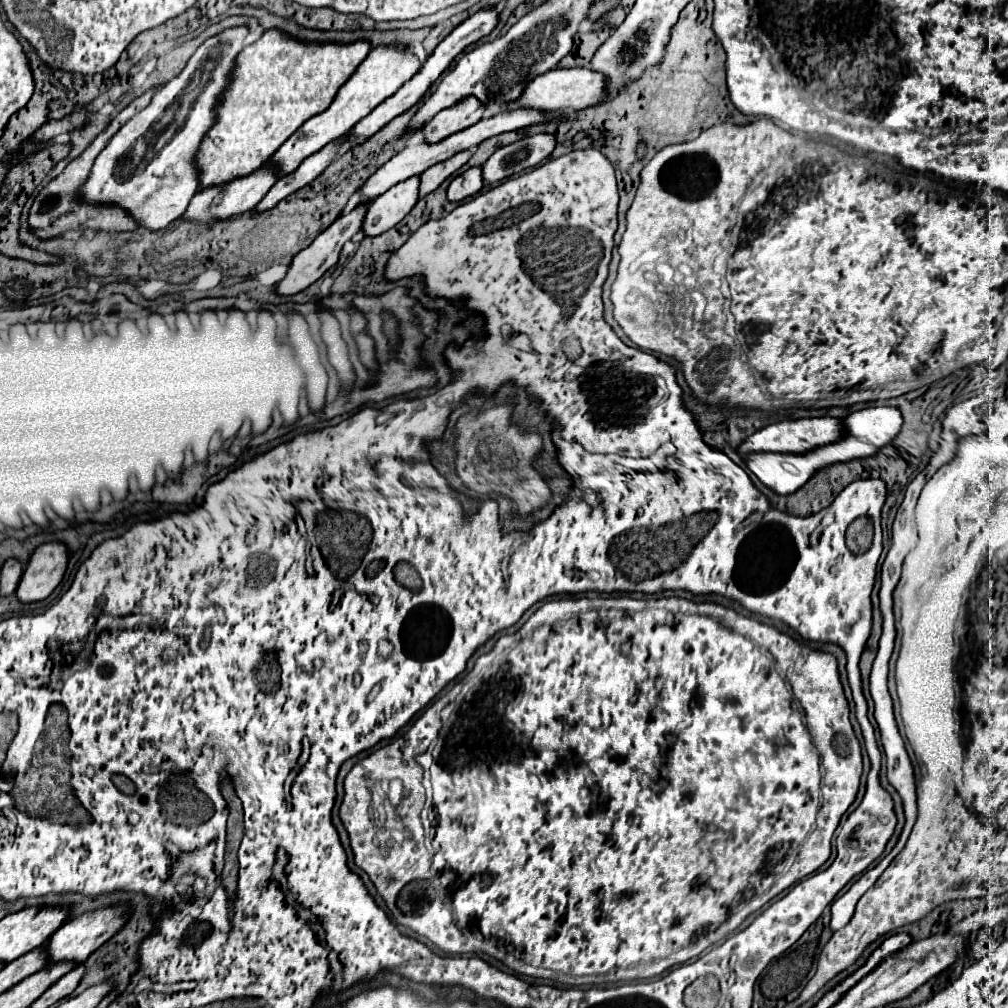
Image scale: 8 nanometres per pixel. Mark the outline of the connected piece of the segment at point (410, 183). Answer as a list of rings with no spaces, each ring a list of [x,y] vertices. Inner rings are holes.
[[[419,176],[403,180],[391,186],[387,194],[381,194],[379,198],[375,198],[375,202],[369,204],[363,232],[369,236],[377,236],[393,228],[395,224],[399,224],[419,200],[417,190],[419,190]]]

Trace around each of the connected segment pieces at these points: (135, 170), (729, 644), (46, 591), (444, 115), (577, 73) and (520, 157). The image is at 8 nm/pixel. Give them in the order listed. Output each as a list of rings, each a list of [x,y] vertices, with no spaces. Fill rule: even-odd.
[[[237,26],[207,38],[185,68],[153,96],[151,104],[111,138],[97,156],[87,182],[81,186],[81,198],[87,202],[117,202],[149,230],[165,228],[183,216],[199,190],[199,166],[195,158],[201,140],[215,124],[219,94],[223,94],[227,82],[231,82],[231,62],[235,62],[235,54],[243,50],[247,34],[247,26]]]
[[[627,596],[607,598],[607,600],[605,598],[597,598],[597,600],[589,600],[589,598],[581,598],[581,600],[563,598],[563,600],[553,600],[553,602],[543,604],[515,634],[501,636],[489,654],[483,654],[481,658],[477,658],[475,674],[467,674],[463,690],[461,690],[461,684],[455,684],[453,690],[449,690],[445,696],[437,698],[425,710],[425,714],[403,736],[399,736],[391,744],[375,750],[373,754],[369,754],[361,762],[357,762],[351,768],[351,772],[347,774],[347,778],[345,778],[345,798],[343,798],[343,804],[341,804],[341,812],[339,814],[341,814],[341,820],[343,820],[345,828],[347,828],[347,832],[349,832],[351,848],[353,848],[353,854],[355,854],[355,864],[369,874],[369,878],[373,880],[377,892],[383,896],[383,900],[385,900],[385,904],[387,904],[387,908],[393,914],[393,918],[395,918],[397,924],[407,926],[413,932],[417,932],[419,936],[429,938],[443,952],[449,952],[449,954],[489,954],[489,956],[501,960],[505,966],[509,966],[517,974],[527,974],[527,976],[533,976],[533,978],[547,978],[547,980],[553,980],[553,982],[559,982],[559,984],[567,984],[569,987],[580,987],[587,986],[587,984],[609,984],[655,978],[655,976],[663,974],[665,970],[669,970],[669,968],[673,968],[677,964],[683,964],[689,958],[699,956],[705,948],[709,948],[711,944],[719,942],[721,938],[725,938],[727,934],[731,934],[737,926],[741,926],[741,922],[749,914],[753,914],[759,908],[763,908],[769,900],[775,898],[777,894],[781,894],[783,890],[787,890],[789,886],[793,886],[795,882],[799,882],[801,878],[805,878],[805,876],[813,874],[815,870],[819,870],[827,862],[827,858],[831,854],[831,838],[833,838],[835,828],[839,826],[841,816],[855,802],[855,796],[857,796],[857,790],[859,790],[859,782],[861,782],[861,768],[863,768],[863,764],[861,764],[861,744],[859,744],[859,740],[857,740],[857,736],[855,736],[855,732],[851,728],[851,722],[849,722],[849,702],[845,698],[845,692],[843,692],[843,686],[841,686],[841,680],[839,680],[837,660],[835,660],[833,654],[819,652],[819,650],[813,650],[809,646],[803,646],[803,644],[795,642],[793,638],[789,638],[787,634],[771,625],[759,622],[751,616],[744,616],[731,608],[714,602],[695,602],[677,596],[640,600]],[[796,701],[801,702],[800,706],[803,706],[803,712],[807,712],[807,721],[805,714],[801,714],[799,708],[795,705]],[[446,706],[451,706],[449,708],[451,714],[445,716],[445,722],[441,726],[441,710]],[[438,735],[439,740],[437,740],[437,746],[433,748],[434,762],[432,754],[427,751],[427,748],[429,748],[429,744],[435,738],[438,738]]]
[[[57,542],[41,544],[27,562],[15,596],[21,602],[45,600],[61,582],[67,568],[67,548]]]
[[[463,98],[463,102],[457,102],[455,106],[449,106],[447,110],[441,110],[427,122],[425,126],[425,140],[427,142],[439,142],[463,128],[469,128],[471,124],[479,122],[487,106],[479,102],[479,98]]]
[[[555,68],[549,70],[547,74],[539,74],[539,78],[533,78],[527,84],[527,90],[515,100],[507,102],[507,110],[515,106],[531,106],[531,110],[547,110],[547,112],[575,112],[593,104],[599,104],[603,100],[603,86],[605,86],[605,76],[599,72],[593,72],[591,68]]]
[[[547,132],[519,138],[517,142],[499,148],[483,164],[483,180],[487,184],[493,184],[511,178],[527,168],[533,168],[541,164],[555,150],[555,146],[557,146],[555,136]]]

